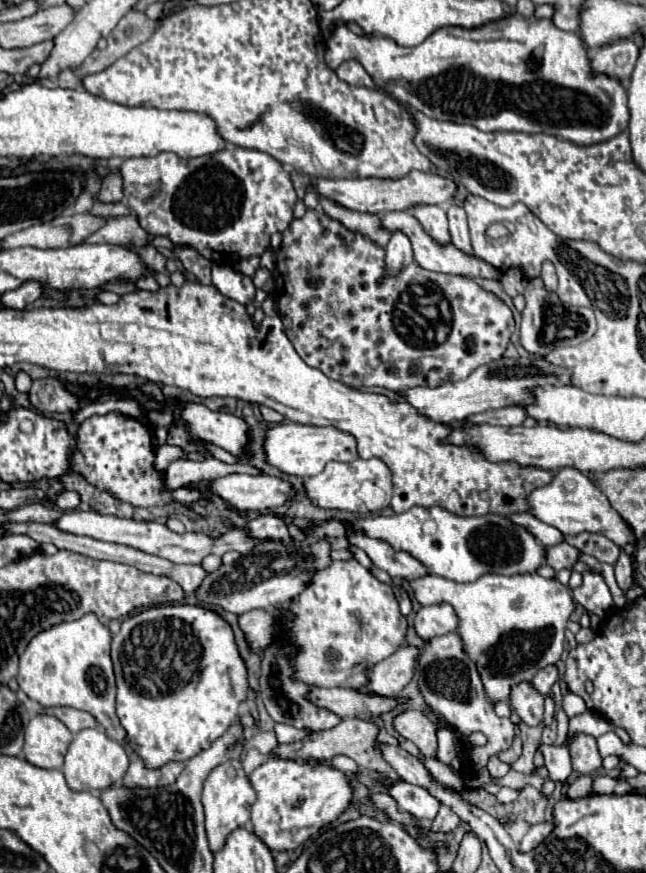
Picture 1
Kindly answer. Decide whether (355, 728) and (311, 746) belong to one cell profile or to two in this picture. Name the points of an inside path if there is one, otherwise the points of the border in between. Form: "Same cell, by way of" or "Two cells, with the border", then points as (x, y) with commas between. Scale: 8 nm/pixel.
Same cell, by way of (333, 738)

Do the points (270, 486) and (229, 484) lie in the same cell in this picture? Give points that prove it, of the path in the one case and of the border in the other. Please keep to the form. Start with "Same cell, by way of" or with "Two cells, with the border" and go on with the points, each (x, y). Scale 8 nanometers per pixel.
Same cell, by way of (249, 480)

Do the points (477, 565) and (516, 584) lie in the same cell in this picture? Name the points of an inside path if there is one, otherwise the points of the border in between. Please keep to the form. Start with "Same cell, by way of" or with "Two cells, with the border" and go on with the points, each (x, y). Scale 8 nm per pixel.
Two cells, with the border (429, 572), (462, 583), (475, 581), (482, 575), (486, 575), (486, 573), (508, 576), (536, 572)

